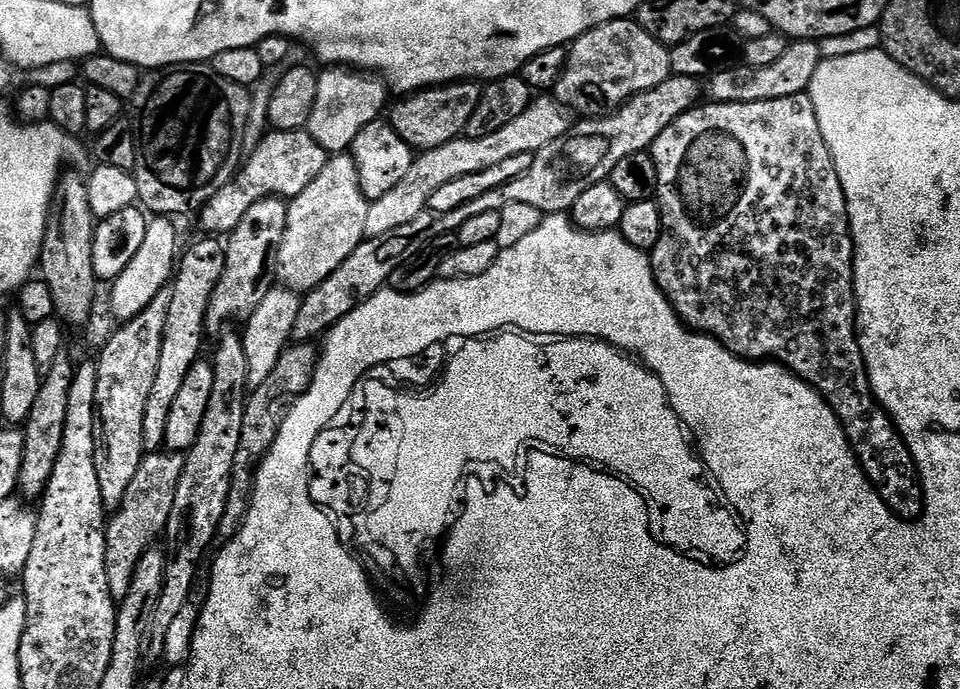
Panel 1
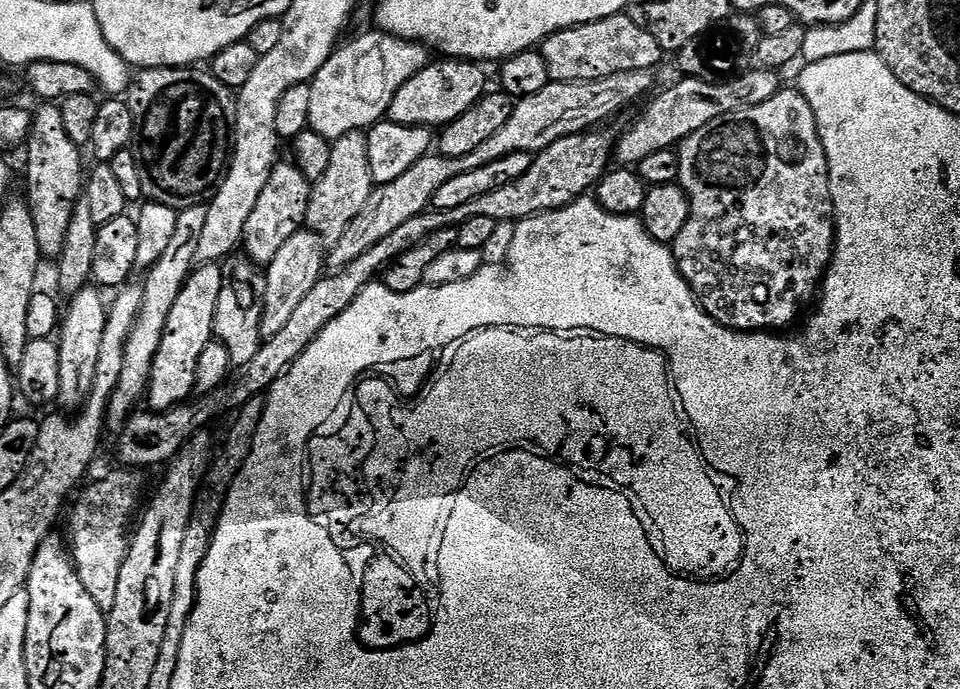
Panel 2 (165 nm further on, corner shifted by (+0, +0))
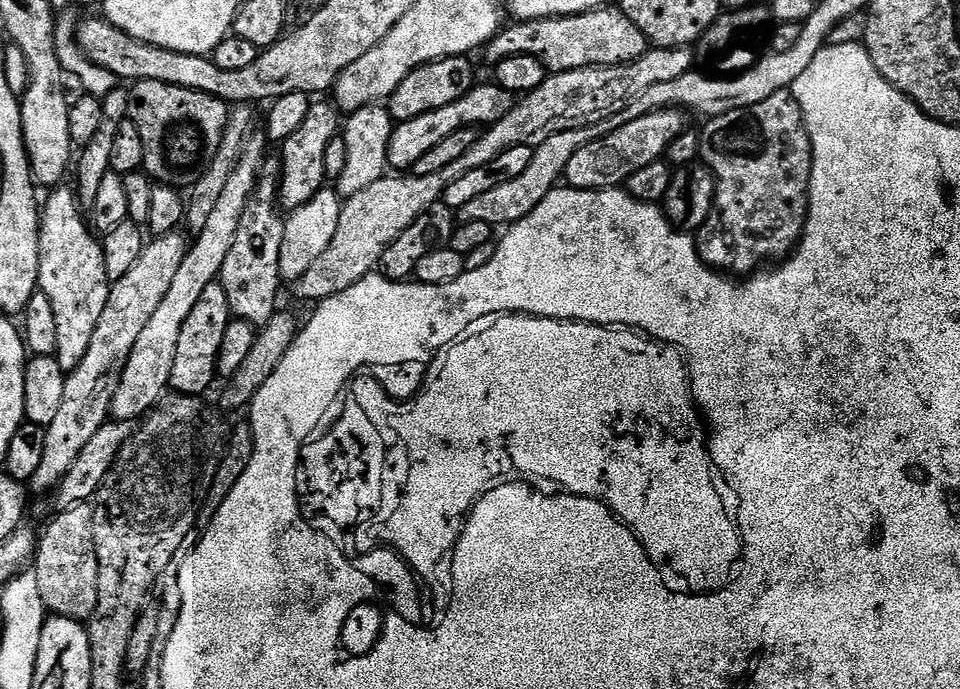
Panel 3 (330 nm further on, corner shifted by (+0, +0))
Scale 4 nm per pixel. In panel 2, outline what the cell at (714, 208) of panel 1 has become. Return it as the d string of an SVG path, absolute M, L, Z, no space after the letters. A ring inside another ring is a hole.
M785 87L774 98L770 98L770 102L762 102L762 106L750 106L737 112L722 114L722 118L714 118L714 122L706 122L702 130L694 130L690 138L686 138L678 145L678 151L680 153L678 183L686 198L690 198L690 218L682 234L678 234L678 238L670 247L682 278L690 286L698 303L704 307L704 313L722 326L732 328L736 332L784 330L787 324L795 322L796 315L803 310L804 304L811 305L817 299L818 289L824 283L824 275L828 273L828 263L832 261L832 252L836 249L836 215L830 194L828 159L820 141L814 110L810 110L810 102L806 102L806 98L800 95L795 87Z

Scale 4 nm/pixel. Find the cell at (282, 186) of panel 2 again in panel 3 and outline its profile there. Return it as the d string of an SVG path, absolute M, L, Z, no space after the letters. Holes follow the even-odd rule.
M313 102L310 114L290 138L282 141L284 148L278 153L280 161L280 187L278 199L281 209L291 210L298 206L306 206L314 194L318 194L326 184L326 146L338 135L342 128L342 116L331 103Z

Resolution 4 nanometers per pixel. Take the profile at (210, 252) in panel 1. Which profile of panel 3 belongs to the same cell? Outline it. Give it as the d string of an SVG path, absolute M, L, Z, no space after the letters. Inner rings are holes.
M218 282L206 286L206 291L198 298L198 306L190 310L182 326L182 334L178 334L178 350L174 354L174 370L170 381L173 393L203 397L204 391L218 380L218 350L222 350L222 337L226 335L226 326L232 319L234 317L226 290Z

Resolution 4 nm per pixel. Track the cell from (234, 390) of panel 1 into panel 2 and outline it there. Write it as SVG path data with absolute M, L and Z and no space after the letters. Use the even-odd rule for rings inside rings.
M233 254L223 261L224 281L222 294L218 294L218 310L214 310L214 336L228 350L233 365L237 369L245 368L258 354L264 343L262 334L262 314L266 302L266 272L248 256Z

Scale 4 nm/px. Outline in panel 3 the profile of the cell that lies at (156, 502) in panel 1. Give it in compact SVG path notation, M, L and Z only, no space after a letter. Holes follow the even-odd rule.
M91 503L75 504L70 508L59 511L58 515L48 526L46 532L37 541L37 550L34 557L35 572L33 577L38 582L38 592L42 597L45 609L52 614L66 616L72 619L82 618L87 614L95 613L98 590L98 558L94 546L93 510Z

